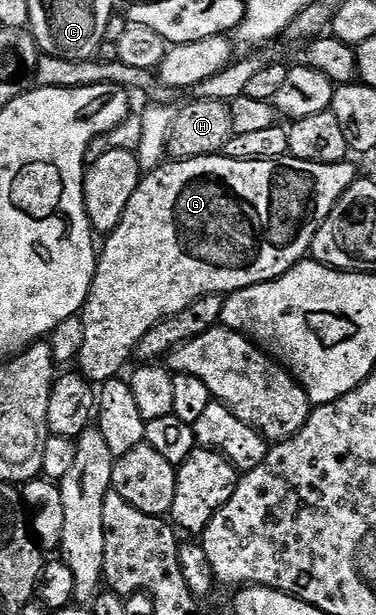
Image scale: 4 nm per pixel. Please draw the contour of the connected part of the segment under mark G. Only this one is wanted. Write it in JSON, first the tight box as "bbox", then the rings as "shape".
{"bbox":[78,153,358,384],"shape":[[[223,153],[191,158],[185,162],[168,160],[149,170],[141,177],[134,196],[130,196],[130,204],[126,204],[126,212],[122,212],[122,220],[118,228],[114,228],[112,234],[103,239],[102,249],[96,260],[96,275],[92,281],[92,287],[88,293],[88,299],[84,302],[82,317],[86,332],[82,339],[82,352],[78,359],[79,373],[83,374],[93,384],[103,384],[110,378],[115,378],[121,373],[120,369],[129,361],[133,361],[136,345],[154,324],[166,320],[166,316],[174,316],[174,312],[182,312],[186,304],[194,304],[203,294],[232,294],[235,290],[241,290],[247,286],[257,286],[263,282],[273,282],[280,278],[292,266],[305,261],[306,255],[312,249],[312,241],[318,232],[318,228],[330,216],[334,204],[354,184],[358,177],[356,166],[352,160],[335,162],[334,164],[310,164],[310,160],[298,160],[291,156],[275,158],[274,160],[250,160],[240,162],[236,158],[225,158]]]}

